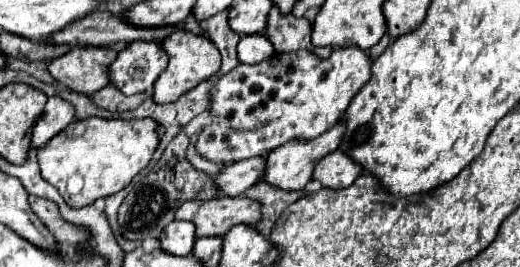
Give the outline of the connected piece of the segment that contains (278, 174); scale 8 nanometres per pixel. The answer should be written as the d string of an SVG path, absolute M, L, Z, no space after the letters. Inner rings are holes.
M339 121L331 131L327 131L325 135L319 135L317 139L313 139L311 143L285 143L285 147L281 147L281 151L273 151L271 155L267 155L267 165L265 165L265 175L263 181L269 183L275 189L283 189L283 191L303 191L305 185L311 181L313 175L313 167L327 155L333 153L339 145L341 145L341 135L345 131L345 123Z

